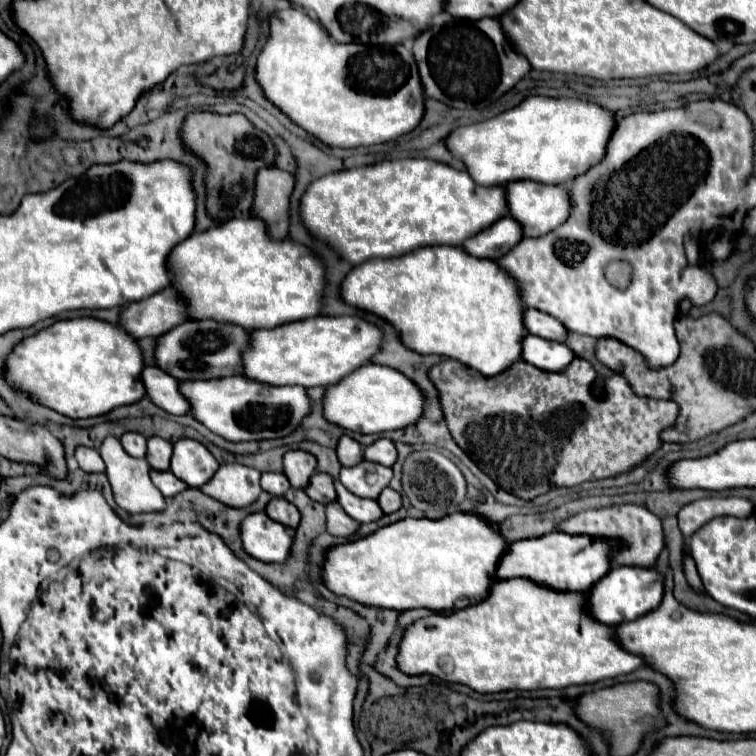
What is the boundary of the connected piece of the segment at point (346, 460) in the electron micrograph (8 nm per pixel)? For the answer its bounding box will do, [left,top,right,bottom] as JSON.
[337,436,363,466]

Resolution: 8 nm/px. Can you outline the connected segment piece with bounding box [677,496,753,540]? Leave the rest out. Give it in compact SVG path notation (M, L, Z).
M739 496L729 498L705 498L695 500L687 506L683 506L677 514L679 530L683 538L691 538L703 524L717 516L739 516L747 518L749 510L753 510L753 502Z

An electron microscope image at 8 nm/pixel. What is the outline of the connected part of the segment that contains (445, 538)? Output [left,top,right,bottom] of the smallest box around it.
[323,512,509,610]

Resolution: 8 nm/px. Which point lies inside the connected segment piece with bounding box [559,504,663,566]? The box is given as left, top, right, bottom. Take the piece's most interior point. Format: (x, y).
(636, 525)

